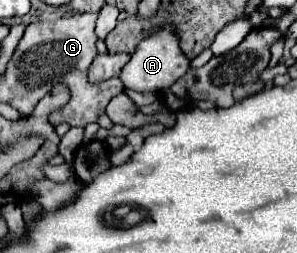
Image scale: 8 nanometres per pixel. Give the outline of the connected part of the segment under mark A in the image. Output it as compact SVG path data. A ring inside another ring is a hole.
M163 26L161 30L153 32L149 38L143 38L137 44L137 50L131 54L131 60L121 70L119 80L126 88L137 92L157 92L157 90L169 88L187 70L189 70L189 58L185 58L183 50L179 48L177 32L171 26Z

